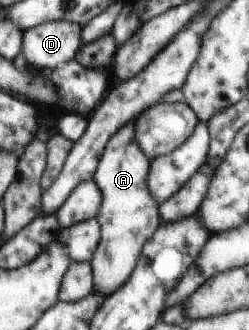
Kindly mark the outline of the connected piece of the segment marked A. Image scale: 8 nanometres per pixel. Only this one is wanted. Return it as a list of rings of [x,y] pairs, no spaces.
[[[135,121],[121,126],[103,149],[95,175],[102,193],[102,204],[96,219],[101,226],[101,237],[91,264],[93,292],[110,296],[124,286],[143,251],[146,241],[160,226],[159,204],[147,185],[151,162],[135,139]]]

